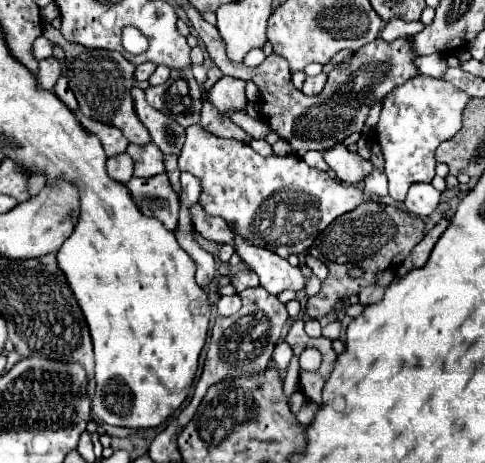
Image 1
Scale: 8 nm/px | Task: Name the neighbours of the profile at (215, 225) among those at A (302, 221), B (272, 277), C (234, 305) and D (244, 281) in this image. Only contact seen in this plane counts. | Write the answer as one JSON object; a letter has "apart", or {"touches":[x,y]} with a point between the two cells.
{"A":{"touches":[215,216]},"B":{"touches":[234,239]},"C":"apart","D":"apart"}

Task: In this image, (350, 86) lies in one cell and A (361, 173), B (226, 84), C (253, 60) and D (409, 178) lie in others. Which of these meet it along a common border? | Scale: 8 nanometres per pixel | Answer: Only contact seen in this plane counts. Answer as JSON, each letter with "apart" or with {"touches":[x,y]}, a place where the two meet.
{"A":{"touches":[331,146]},"B":{"touches":[235,77]},"C":{"touches":[253,67]},"D":{"touches":[401,84]}}

